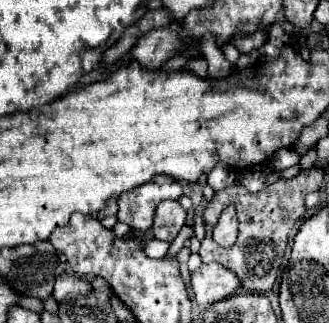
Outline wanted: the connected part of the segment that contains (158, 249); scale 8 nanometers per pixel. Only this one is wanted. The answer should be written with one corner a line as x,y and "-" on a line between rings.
150,239
150,241
146,243
144,251
146,251
146,255
152,257
152,259
162,259
162,257
168,255
168,247
170,247
170,243
162,243
162,241
158,241
158,239

